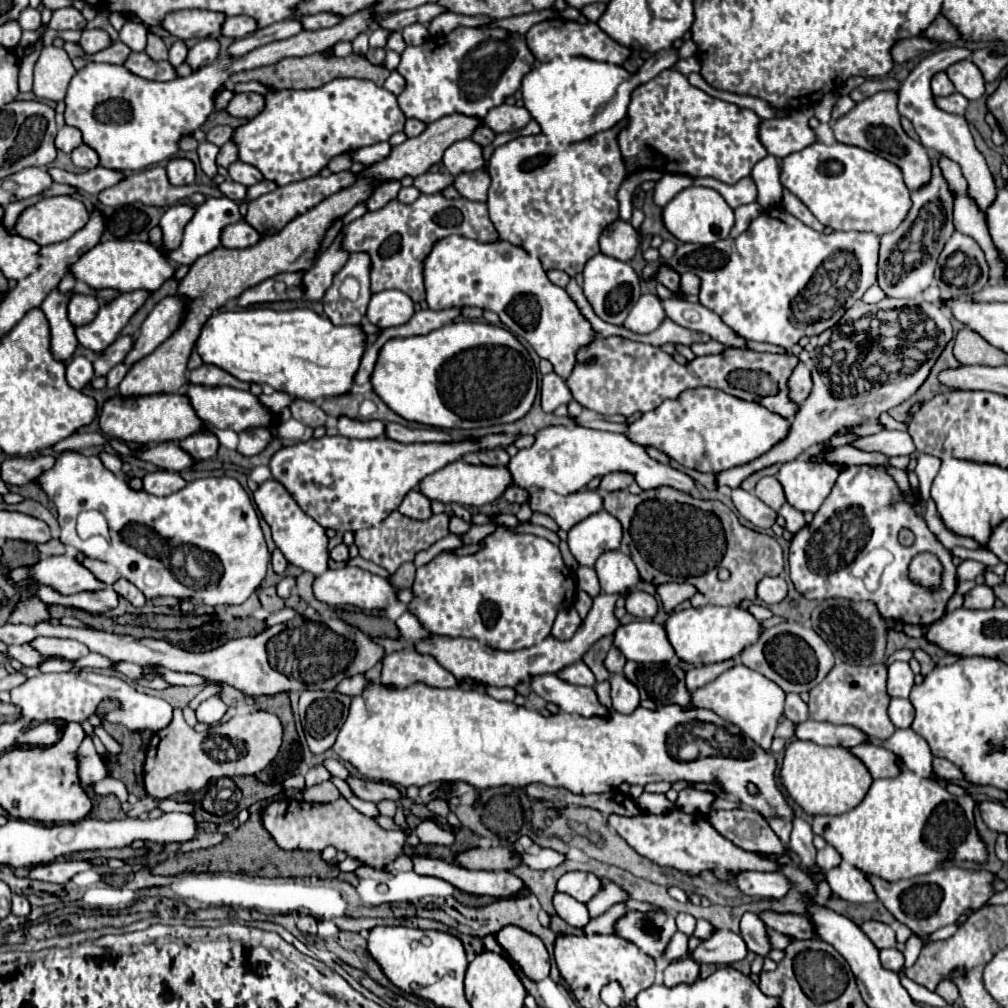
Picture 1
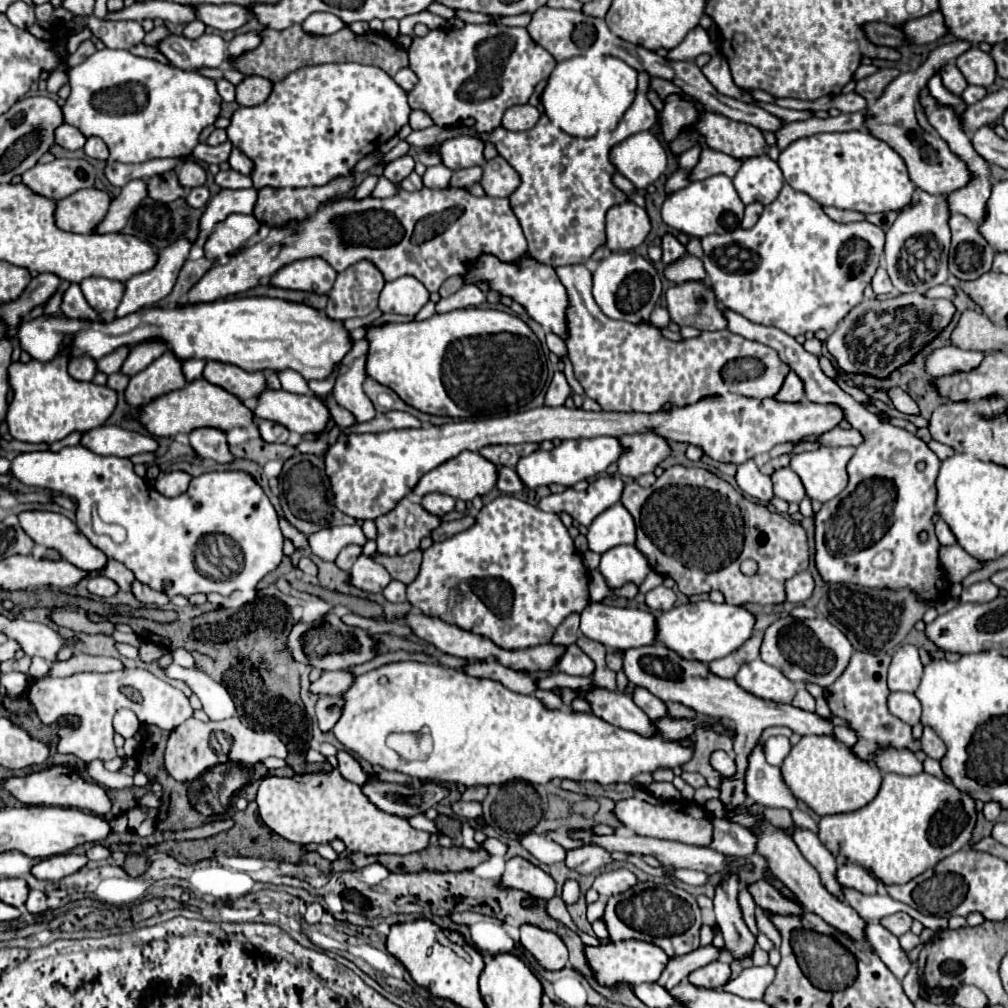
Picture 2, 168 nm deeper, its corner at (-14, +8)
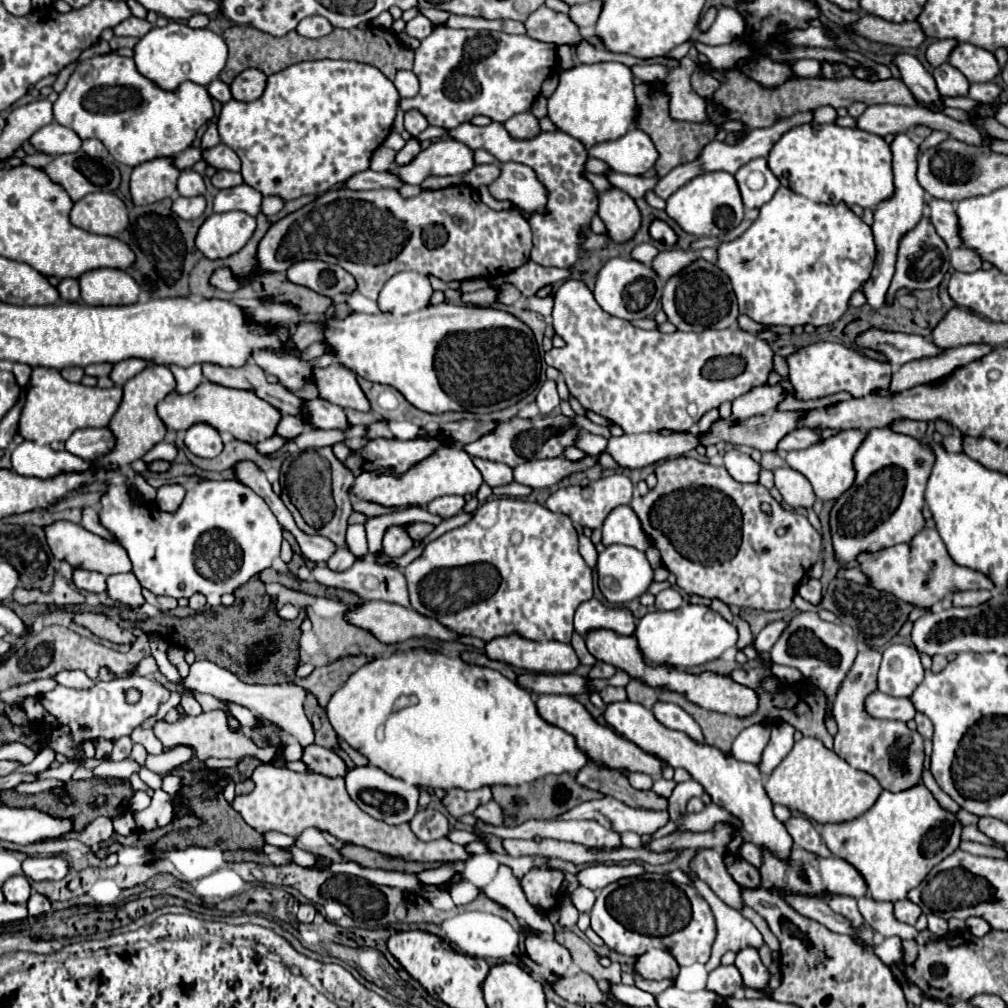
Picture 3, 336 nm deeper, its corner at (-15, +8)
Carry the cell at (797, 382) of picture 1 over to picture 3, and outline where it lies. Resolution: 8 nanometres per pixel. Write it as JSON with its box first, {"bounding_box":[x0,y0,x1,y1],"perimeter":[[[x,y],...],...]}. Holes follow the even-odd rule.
{"bounding_box":[732,385,784,419],"perimeter":[[[762,385],[756,389],[750,389],[748,393],[736,397],[732,401],[732,417],[736,419],[748,419],[752,415],[764,415],[774,413],[776,405],[784,399],[784,387],[782,385]]]}

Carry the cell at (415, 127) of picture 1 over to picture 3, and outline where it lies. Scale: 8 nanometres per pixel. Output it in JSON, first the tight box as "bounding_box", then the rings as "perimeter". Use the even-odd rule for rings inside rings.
{"bounding_box":[404,111,428,137],"perimeter":[[[406,111],[406,115],[404,115],[404,127],[406,127],[406,131],[408,131],[412,137],[416,137],[418,133],[422,133],[422,131],[428,127],[428,121],[426,121],[426,117],[424,117],[422,113],[418,113],[418,111]]]}

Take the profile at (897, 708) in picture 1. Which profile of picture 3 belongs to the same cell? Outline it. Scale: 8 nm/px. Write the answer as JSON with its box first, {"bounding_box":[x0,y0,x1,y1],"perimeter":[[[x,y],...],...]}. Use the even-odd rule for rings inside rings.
{"bounding_box":[864,693,916,721],"perimeter":[[[870,693],[868,701],[864,701],[866,713],[876,719],[898,719],[898,721],[910,721],[916,715],[916,709],[910,699],[896,699],[888,697],[886,693]]]}

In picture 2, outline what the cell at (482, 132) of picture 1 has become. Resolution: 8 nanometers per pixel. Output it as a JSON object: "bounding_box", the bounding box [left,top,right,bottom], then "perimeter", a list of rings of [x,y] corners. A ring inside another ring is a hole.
{"bounding_box":[409,25,555,133],"perimeter":[[[465,25],[463,29],[437,29],[425,37],[413,37],[409,47],[409,67],[419,77],[419,83],[409,91],[411,109],[421,109],[431,115],[435,125],[451,125],[461,117],[475,119],[477,133],[491,133],[501,127],[505,109],[527,103],[535,85],[549,77],[555,67],[555,59],[535,41],[531,41],[527,29],[505,25]]]}

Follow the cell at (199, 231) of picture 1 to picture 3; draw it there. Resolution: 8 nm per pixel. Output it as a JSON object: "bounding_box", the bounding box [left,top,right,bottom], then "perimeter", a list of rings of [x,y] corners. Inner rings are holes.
{"bounding_box":[214,183,262,215],"perimeter":[[[242,183],[230,189],[222,189],[216,199],[214,199],[214,213],[224,213],[224,211],[244,211],[248,215],[256,215],[260,211],[260,203],[262,203],[262,195],[252,189],[250,185]]]}

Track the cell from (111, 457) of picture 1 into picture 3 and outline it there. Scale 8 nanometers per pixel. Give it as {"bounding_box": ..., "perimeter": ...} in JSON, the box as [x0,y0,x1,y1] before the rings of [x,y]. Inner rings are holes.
{"bounding_box":[142,443,178,463],"perimeter":[[[158,443],[158,445],[154,445],[154,449],[152,451],[148,451],[142,459],[146,461],[146,463],[152,463],[152,461],[156,461],[156,459],[164,459],[164,461],[174,461],[176,459],[176,455],[178,455],[178,449],[176,449],[176,445],[172,445],[172,443]]]}

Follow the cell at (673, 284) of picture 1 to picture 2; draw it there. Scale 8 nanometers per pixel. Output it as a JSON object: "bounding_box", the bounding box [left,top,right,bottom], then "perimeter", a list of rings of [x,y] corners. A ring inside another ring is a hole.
{"bounding_box":[661,235,685,265],"perimeter":[[[673,235],[663,237],[661,249],[663,249],[663,263],[665,265],[671,265],[671,263],[679,261],[685,255],[685,245],[681,245]]]}

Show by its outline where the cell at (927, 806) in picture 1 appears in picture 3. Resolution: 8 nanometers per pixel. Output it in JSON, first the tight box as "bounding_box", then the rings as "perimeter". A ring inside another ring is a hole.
{"bounding_box":[820,785,962,901],"perimeter":[[[924,785],[892,793],[882,791],[878,801],[864,815],[822,827],[820,837],[840,859],[860,871],[874,901],[902,901],[908,891],[922,883],[930,869],[952,855],[960,843],[962,825],[954,813],[942,809]]]}

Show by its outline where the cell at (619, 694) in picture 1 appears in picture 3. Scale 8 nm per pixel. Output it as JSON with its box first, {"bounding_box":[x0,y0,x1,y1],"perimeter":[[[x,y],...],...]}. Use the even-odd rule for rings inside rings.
{"bounding_box":[652,703,704,743],"perimeter":[[[656,703],[656,705],[652,707],[652,713],[654,713],[654,717],[656,717],[662,725],[666,725],[668,729],[682,731],[682,733],[686,733],[688,737],[692,737],[694,741],[704,743],[704,735],[702,735],[700,725],[698,725],[682,707],[678,707],[678,705],[674,705],[674,703]]]}

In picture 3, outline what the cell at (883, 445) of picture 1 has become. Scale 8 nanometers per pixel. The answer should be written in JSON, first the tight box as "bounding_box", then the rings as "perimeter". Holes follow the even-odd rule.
{"bounding_box":[778,427,820,455],"perimeter":[[[798,427],[798,429],[794,429],[792,433],[788,433],[782,441],[780,441],[780,445],[778,445],[778,453],[780,455],[786,455],[788,451],[792,451],[792,449],[806,449],[806,447],[810,447],[812,443],[818,443],[820,441],[820,437],[812,431],[812,429],[808,429],[808,427]]]}

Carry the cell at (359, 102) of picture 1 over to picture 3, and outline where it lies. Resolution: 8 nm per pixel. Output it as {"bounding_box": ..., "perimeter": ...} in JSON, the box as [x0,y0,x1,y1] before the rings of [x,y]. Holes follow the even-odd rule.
{"bounding_box":[218,61,398,201],"perimeter":[[[302,61],[268,77],[262,97],[250,103],[228,101],[218,117],[218,133],[242,161],[240,175],[244,183],[260,191],[264,197],[276,195],[284,201],[302,195],[316,195],[334,189],[354,173],[370,167],[372,153],[388,137],[396,117],[398,91],[376,67],[358,61]]]}

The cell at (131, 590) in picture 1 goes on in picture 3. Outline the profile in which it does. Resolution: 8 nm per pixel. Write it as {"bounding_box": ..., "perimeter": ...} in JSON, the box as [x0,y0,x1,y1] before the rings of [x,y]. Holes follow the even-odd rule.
{"bounding_box":[144,589,178,611],"perimeter":[[[144,589],[144,599],[146,599],[148,603],[152,603],[154,607],[158,607],[160,611],[170,611],[170,609],[178,607],[176,599],[172,599],[172,597],[158,597],[158,595],[152,595],[148,589]]]}

